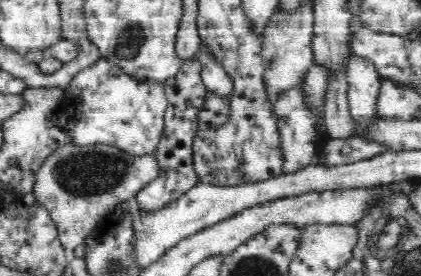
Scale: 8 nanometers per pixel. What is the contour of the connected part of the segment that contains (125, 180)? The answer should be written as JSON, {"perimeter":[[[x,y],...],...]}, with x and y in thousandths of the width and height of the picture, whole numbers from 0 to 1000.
{"perimeter":[[[166,500],[133,533],[83,627],[76,710],[119,779],[138,870],[171,917],[183,888],[207,877],[230,808],[252,793],[278,739],[321,717],[373,634],[368,565],[311,572],[273,529],[188,522]]]}

